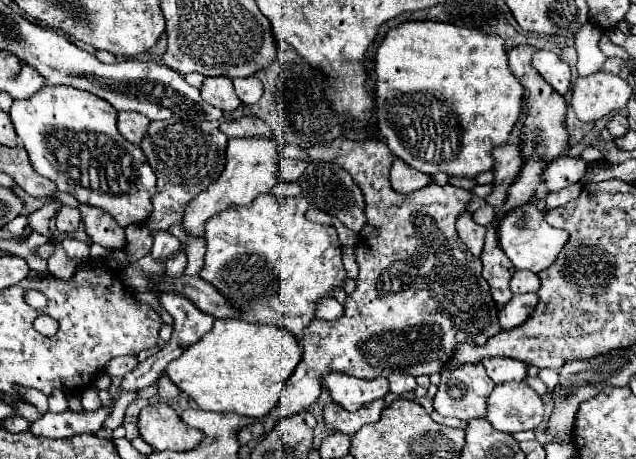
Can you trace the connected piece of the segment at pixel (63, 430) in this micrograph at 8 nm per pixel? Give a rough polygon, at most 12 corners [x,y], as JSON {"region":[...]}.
{"region":[[48,412],[28,432],[68,438],[98,432],[110,416],[96,412]]}

